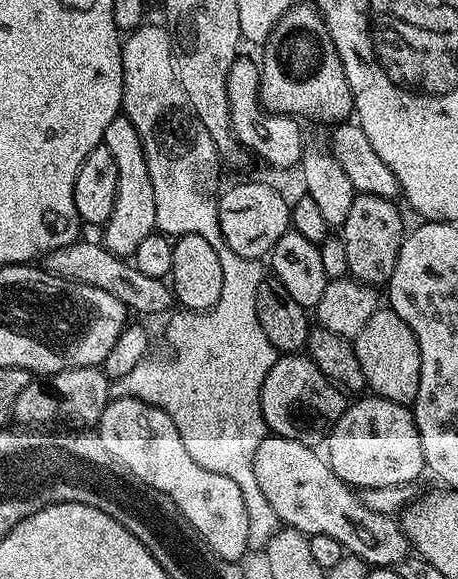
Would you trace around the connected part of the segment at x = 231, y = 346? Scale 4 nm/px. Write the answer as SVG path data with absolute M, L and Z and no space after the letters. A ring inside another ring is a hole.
M145 22L134 32L126 33L122 41L123 53L123 107L122 115L128 116L141 138L141 146L145 150L145 158L149 166L149 182L153 182L153 202L157 205L155 227L168 238L178 237L185 232L196 232L213 250L217 250L217 258L221 258L221 298L206 312L189 312L175 310L166 317L168 356L148 358L137 362L136 367L124 377L110 381L110 397L135 397L141 402L157 406L173 418L173 426L177 426L177 434L181 434L181 442L185 442L185 451L197 462L197 466L205 466L205 470L213 470L213 474L225 474L225 478L233 478L233 483L241 490L241 499L245 502L245 510L249 514L248 549L252 553L262 553L279 531L281 525L273 506L265 494L261 494L261 485L257 482L257 474L253 472L253 458L257 454L257 446L269 434L263 411L261 410L261 386L265 382L265 374L277 359L275 347L265 338L265 330L261 330L261 322L257 322L257 286L265 279L265 264L262 259L245 258L241 254L233 254L223 241L219 232L219 210L216 201L207 193L207 179L221 163L219 151L215 148L213 138L209 138L209 130L201 126L197 114L189 106L185 94L175 77L175 63L171 57L171 34L166 27L159 28L151 22Z

